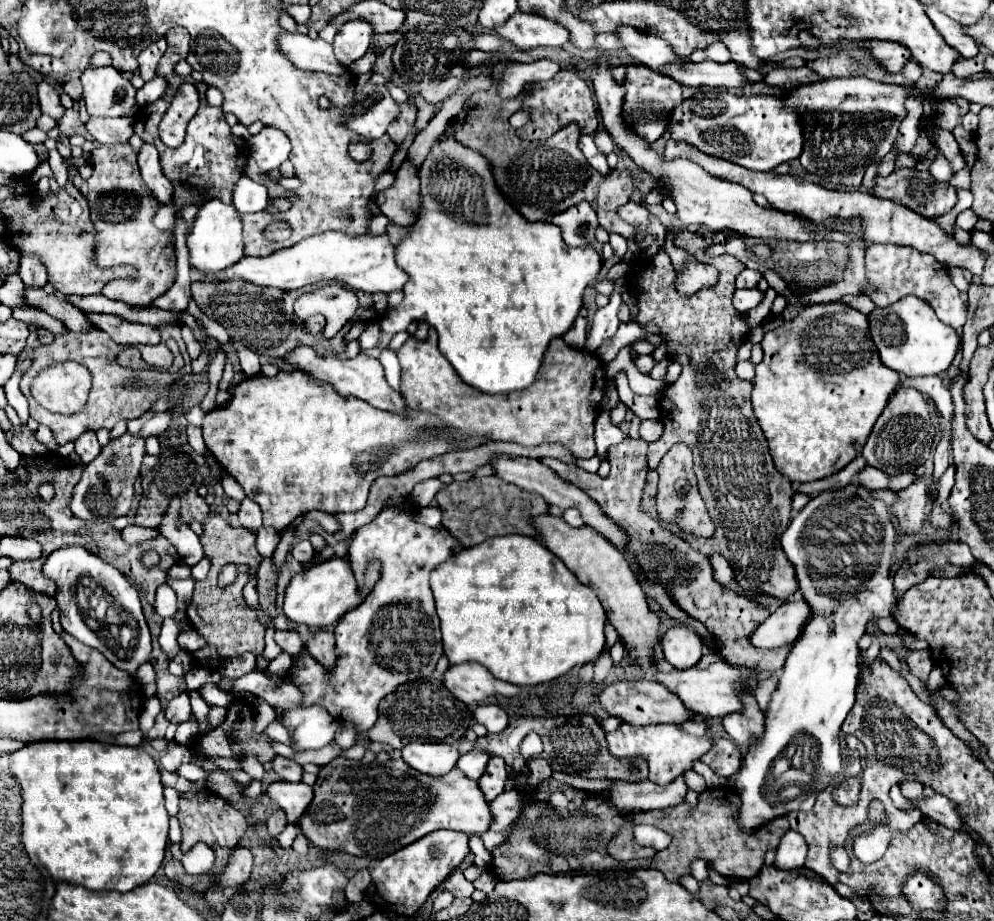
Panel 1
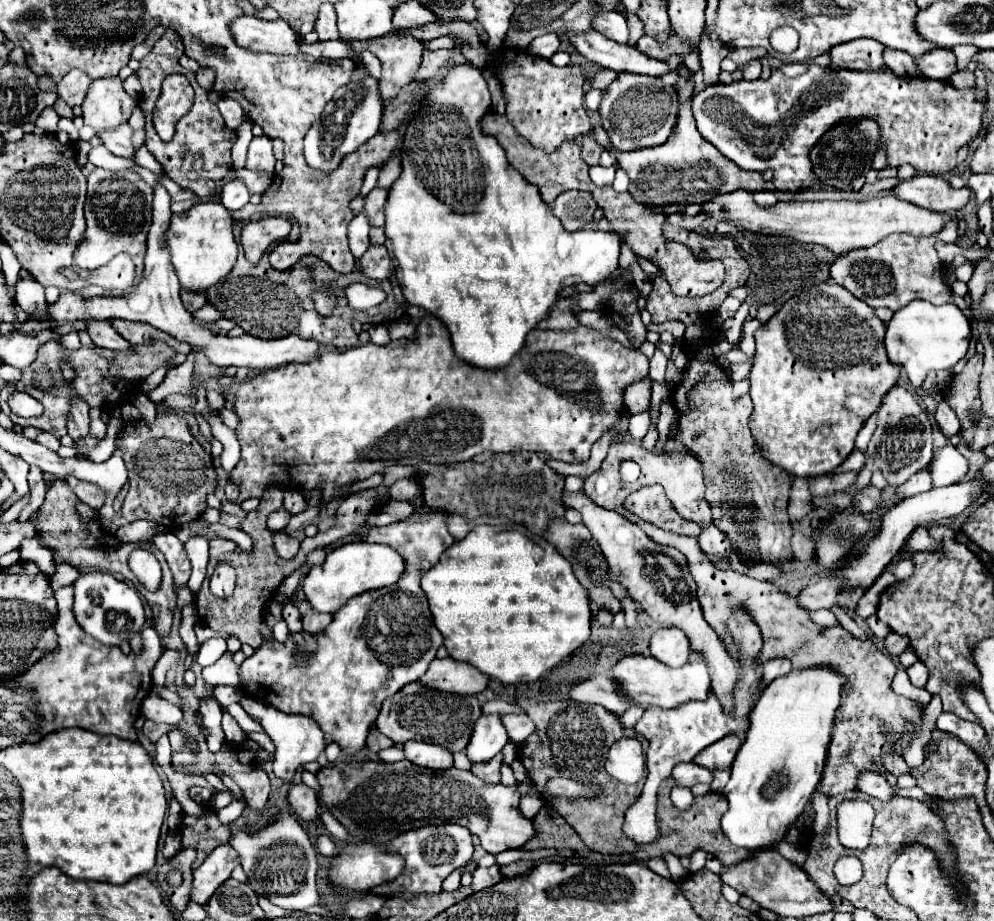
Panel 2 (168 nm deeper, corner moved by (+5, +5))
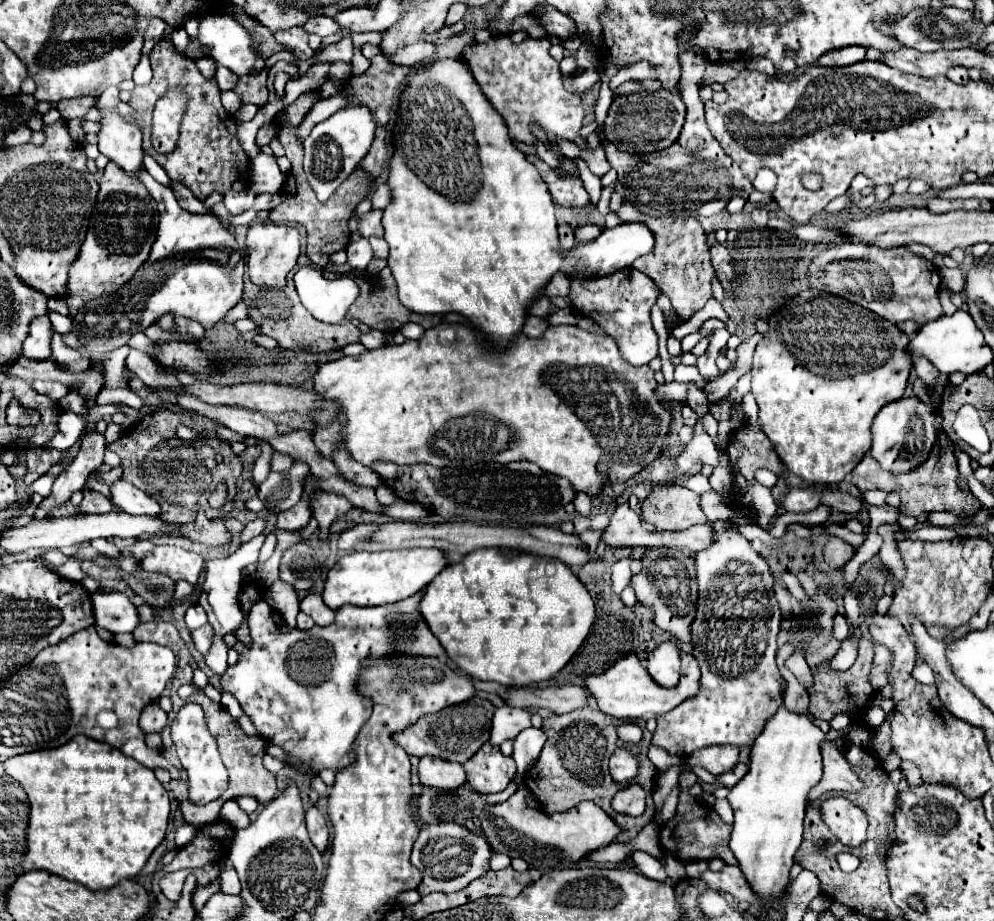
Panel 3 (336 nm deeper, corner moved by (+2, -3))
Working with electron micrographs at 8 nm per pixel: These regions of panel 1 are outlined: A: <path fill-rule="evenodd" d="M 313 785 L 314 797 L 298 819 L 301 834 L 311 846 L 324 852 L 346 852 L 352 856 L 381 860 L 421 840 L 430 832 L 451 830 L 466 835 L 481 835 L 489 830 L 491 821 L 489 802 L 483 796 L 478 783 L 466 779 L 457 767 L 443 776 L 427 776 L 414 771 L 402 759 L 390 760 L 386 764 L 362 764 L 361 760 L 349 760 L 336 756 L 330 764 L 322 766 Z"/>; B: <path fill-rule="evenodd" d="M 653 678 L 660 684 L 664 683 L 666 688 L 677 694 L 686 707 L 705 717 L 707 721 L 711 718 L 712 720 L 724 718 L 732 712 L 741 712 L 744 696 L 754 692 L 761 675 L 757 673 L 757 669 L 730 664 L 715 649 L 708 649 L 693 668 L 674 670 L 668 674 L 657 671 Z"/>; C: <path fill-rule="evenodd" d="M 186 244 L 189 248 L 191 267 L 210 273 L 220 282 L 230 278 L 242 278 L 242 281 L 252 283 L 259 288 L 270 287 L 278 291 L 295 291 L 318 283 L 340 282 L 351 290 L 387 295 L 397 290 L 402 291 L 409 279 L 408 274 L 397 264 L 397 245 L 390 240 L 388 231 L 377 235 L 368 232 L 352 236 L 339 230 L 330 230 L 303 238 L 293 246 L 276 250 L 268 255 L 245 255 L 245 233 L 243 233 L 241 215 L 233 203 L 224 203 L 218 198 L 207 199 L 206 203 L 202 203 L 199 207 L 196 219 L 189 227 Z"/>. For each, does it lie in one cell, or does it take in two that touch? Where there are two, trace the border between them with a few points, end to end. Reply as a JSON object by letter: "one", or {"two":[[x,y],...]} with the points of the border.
{"A":"one","B":"one","C":{"two":[[245,255],[234,263],[210,273]]}}

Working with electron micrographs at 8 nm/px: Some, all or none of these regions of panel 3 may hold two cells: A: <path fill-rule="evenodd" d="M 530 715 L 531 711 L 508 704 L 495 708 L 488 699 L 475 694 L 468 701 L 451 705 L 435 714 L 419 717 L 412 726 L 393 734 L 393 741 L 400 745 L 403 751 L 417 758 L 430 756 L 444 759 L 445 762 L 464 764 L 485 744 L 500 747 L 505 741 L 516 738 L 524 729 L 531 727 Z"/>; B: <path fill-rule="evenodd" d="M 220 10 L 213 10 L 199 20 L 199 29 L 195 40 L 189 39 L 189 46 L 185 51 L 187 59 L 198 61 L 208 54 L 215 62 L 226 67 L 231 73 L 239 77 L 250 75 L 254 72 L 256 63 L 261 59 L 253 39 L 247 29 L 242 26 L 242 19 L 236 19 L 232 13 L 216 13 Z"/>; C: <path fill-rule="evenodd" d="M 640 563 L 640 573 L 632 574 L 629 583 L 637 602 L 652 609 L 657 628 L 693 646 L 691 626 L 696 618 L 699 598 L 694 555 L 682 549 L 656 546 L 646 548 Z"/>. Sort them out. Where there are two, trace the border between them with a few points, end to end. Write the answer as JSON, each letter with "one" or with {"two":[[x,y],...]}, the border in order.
{"A":{"two":[[495,708],[490,721],[487,743]]},"B":"one","C":"one"}

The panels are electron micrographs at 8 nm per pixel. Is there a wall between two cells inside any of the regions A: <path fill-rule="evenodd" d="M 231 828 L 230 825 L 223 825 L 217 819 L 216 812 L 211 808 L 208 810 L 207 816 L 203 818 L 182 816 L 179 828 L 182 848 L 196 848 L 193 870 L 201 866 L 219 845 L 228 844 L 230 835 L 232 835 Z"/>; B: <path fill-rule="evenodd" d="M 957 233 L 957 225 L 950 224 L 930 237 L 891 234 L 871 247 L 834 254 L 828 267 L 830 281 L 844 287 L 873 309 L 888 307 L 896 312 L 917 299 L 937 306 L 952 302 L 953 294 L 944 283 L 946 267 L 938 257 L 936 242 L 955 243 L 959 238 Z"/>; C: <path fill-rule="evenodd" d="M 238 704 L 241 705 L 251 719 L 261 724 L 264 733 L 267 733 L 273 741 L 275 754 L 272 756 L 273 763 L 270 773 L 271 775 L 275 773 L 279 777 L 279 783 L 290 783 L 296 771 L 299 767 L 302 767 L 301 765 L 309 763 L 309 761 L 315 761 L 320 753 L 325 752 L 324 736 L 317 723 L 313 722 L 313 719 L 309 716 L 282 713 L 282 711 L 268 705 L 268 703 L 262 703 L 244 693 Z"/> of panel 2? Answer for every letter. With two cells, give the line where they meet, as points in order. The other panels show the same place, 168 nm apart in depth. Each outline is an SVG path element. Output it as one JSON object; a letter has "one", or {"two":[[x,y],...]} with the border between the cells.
{"A":"one","B":"one","C":"one"}

